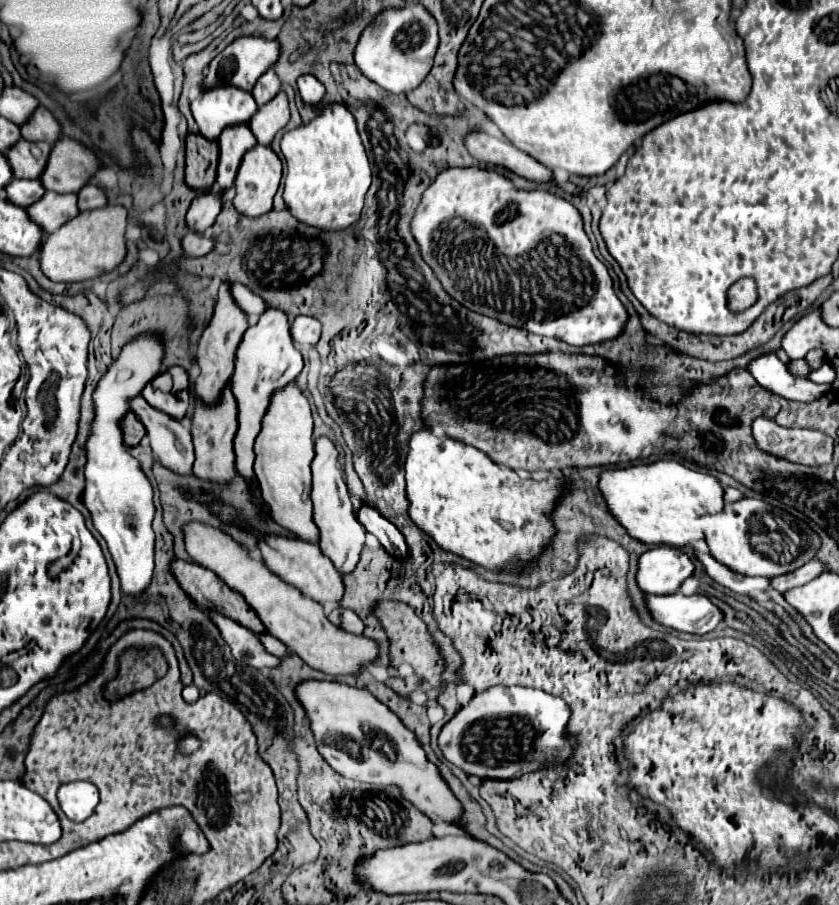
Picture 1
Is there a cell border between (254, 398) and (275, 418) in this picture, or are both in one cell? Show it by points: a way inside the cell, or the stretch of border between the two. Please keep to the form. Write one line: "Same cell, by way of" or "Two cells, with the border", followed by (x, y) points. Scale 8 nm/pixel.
Two cells, with the border (253, 468), (255, 462), (254, 444), (260, 433), (261, 423), (266, 415), (268, 404), (270, 404), (270, 398), (278, 388), (296, 381)

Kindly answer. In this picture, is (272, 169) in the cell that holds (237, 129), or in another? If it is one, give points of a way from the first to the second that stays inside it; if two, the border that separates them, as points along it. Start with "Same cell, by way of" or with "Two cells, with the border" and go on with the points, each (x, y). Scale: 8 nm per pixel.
Two cells, with the border (233, 190), (233, 183), (244, 154), (257, 143)

